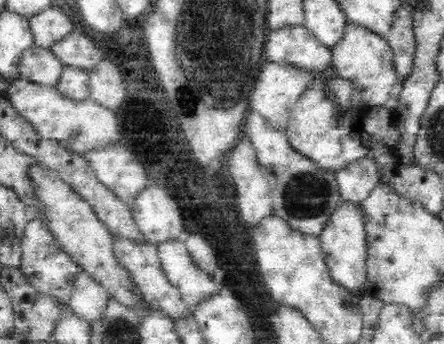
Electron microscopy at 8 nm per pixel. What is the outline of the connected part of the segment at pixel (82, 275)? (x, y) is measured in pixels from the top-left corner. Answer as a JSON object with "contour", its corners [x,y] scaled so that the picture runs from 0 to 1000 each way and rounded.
{"contour":[[[180,779],[167,811],[153,884],[173,919],[196,939],[218,933],[236,910],[245,869],[243,852],[243,843],[216,817],[200,788]]]}

